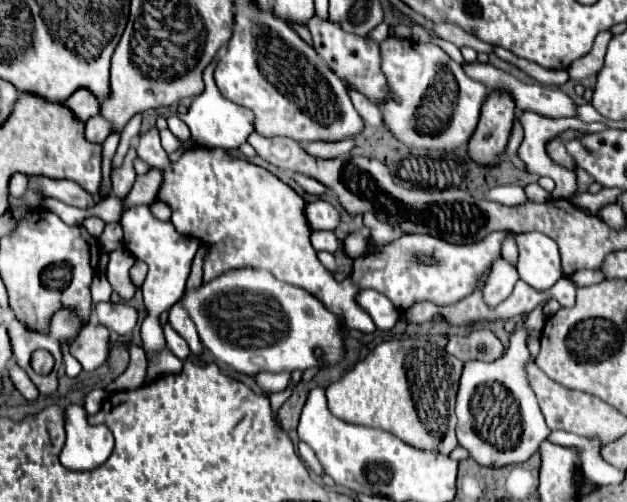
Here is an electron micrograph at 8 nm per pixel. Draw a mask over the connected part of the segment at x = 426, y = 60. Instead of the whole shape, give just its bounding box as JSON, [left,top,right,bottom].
[381,36,489,152]

